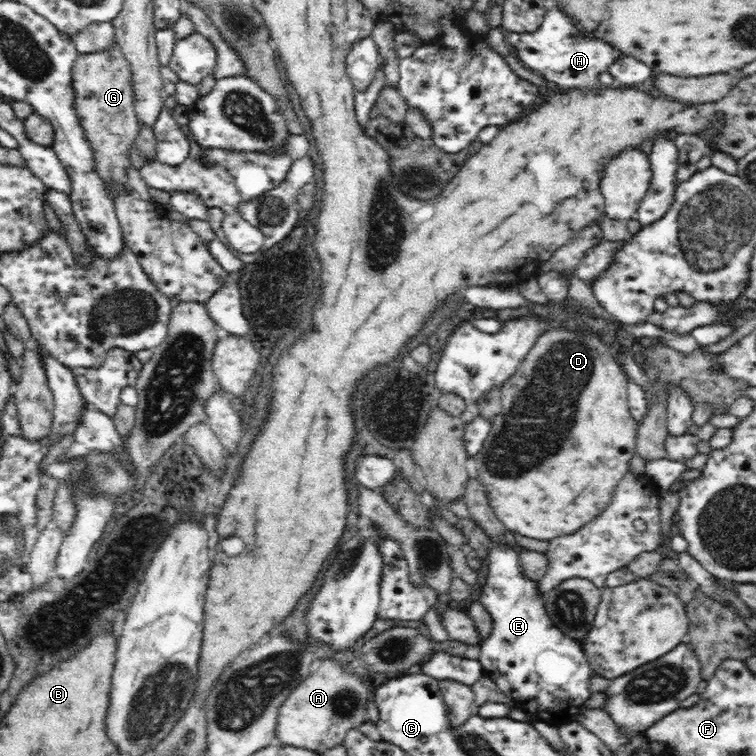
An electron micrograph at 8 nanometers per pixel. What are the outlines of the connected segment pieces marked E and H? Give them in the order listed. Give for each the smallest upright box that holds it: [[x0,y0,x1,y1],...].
[[478,542,592,727],[505,3,616,89]]

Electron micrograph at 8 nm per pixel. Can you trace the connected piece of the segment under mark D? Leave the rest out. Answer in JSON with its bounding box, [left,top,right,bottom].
[473,328,639,541]

